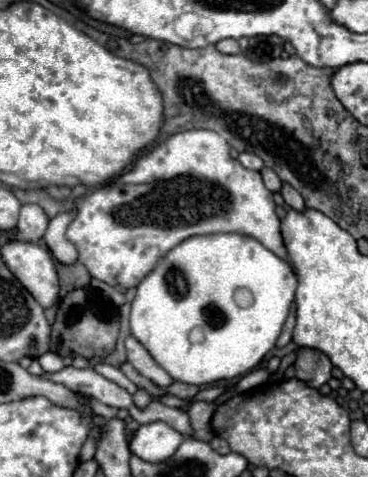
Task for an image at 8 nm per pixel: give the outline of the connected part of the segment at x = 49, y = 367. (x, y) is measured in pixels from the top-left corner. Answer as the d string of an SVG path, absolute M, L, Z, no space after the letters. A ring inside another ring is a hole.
M50 351L44 353L44 355L40 355L38 361L40 361L40 365L42 365L42 369L44 369L46 373L56 373L56 371L62 371L62 369L64 369L62 357L56 355L56 353L50 353Z

